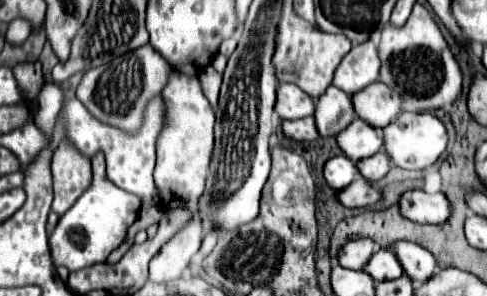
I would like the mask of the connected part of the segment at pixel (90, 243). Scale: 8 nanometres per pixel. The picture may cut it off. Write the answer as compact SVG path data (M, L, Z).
M96 153L92 157L92 171L94 179L92 185L82 193L82 197L60 217L54 233L50 235L50 249L52 249L52 261L56 267L64 265L70 271L78 271L84 267L90 267L94 263L102 263L108 259L108 255L120 247L120 243L126 237L128 227L136 221L138 209L140 209L140 197L118 189L112 181L106 177L104 169L104 155Z

